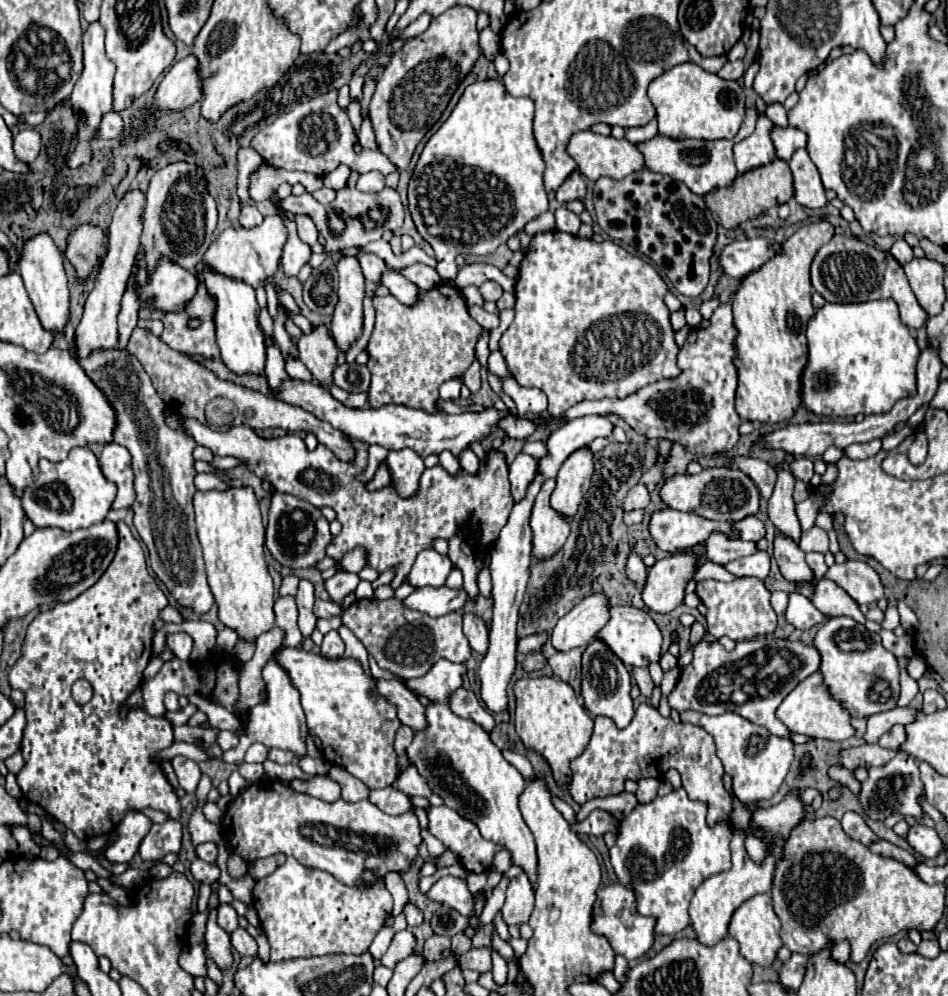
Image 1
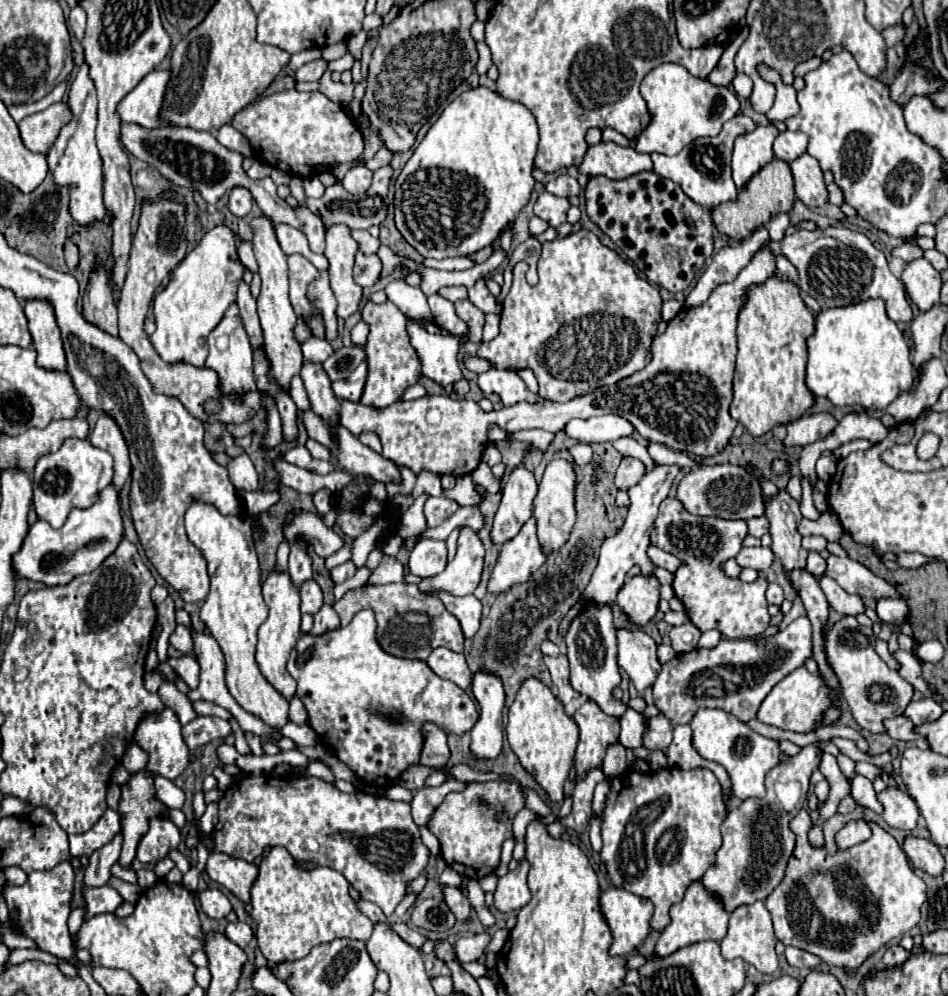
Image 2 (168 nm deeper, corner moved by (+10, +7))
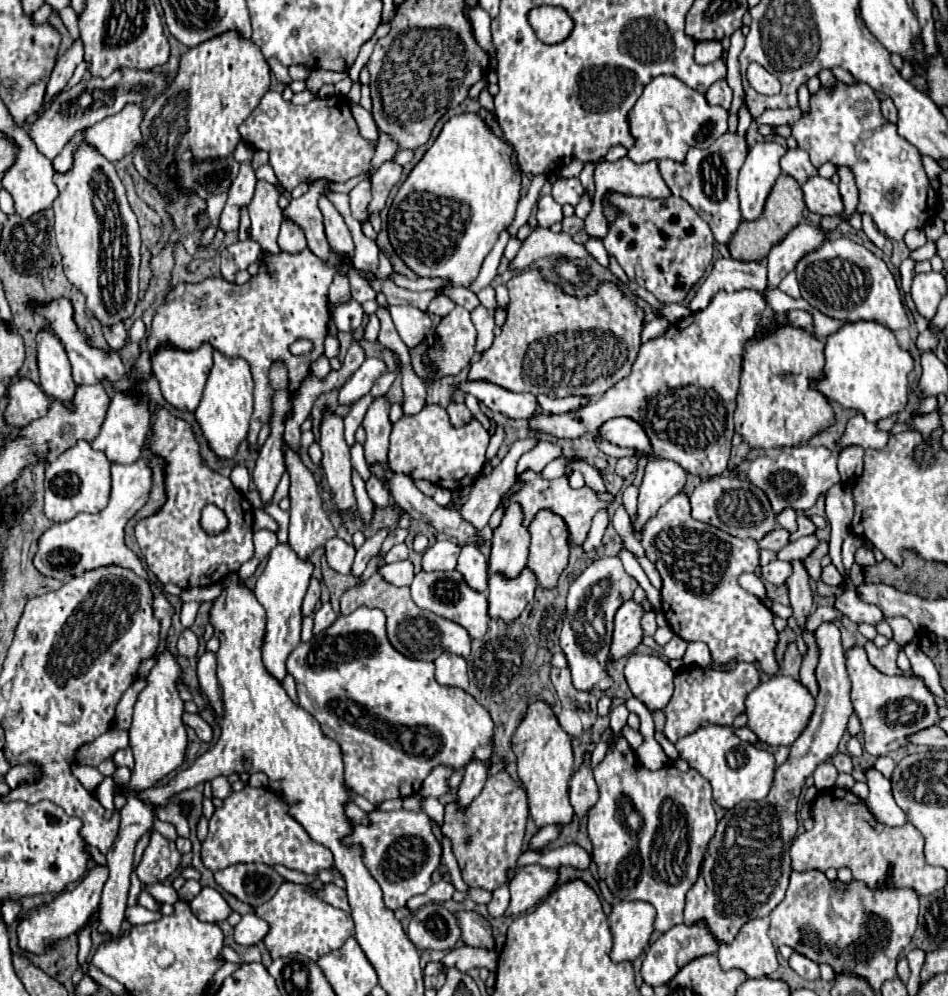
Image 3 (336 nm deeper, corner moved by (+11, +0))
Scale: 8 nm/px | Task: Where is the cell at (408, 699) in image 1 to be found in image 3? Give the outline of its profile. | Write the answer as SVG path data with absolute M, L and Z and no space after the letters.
M436 767L436 771L432 771L424 783L422 783L422 795L424 797L436 797L440 799L442 795L450 793L450 787L448 787L448 779L454 771L450 767Z

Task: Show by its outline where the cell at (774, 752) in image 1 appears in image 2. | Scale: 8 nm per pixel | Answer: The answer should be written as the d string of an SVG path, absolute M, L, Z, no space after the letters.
M701 708L695 712L691 720L693 728L693 746L697 752L713 762L719 762L727 768L731 782L733 782L733 796L745 800L745 798L761 798L765 796L765 774L779 764L779 742L765 738L757 732L753 732L747 724L741 724L733 714L723 712L719 708L709 710Z

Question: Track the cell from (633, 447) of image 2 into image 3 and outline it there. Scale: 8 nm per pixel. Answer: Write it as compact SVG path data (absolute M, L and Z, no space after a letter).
M630 485L623 492L622 501L624 508L631 519L631 524L633 524L636 519L638 494L639 488L634 485Z

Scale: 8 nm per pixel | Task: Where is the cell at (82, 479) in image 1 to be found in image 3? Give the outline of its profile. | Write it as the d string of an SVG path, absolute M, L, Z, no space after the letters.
M78 441L66 449L56 461L46 467L46 495L44 511L48 519L64 523L74 519L78 513L98 513L108 505L110 499L110 461L102 451L92 449L90 443Z

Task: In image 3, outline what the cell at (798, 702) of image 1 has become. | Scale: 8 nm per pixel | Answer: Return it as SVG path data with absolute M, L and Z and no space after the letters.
M776 675L748 693L744 713L748 717L748 729L756 733L758 741L770 747L778 747L778 745L792 745L800 737L800 733L806 729L812 717L812 711L814 711L814 699L812 695L808 695L808 689L792 677Z

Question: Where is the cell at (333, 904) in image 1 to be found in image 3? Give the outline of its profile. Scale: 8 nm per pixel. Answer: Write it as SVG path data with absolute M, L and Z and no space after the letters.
M284 883L284 887L280 887L280 891L268 903L260 905L256 913L270 925L264 943L272 959L300 953L318 961L330 951L340 949L344 945L344 939L354 935L354 923L350 913L336 909L328 903L320 903L320 899L312 899L312 895L304 891L304 885L296 883Z

